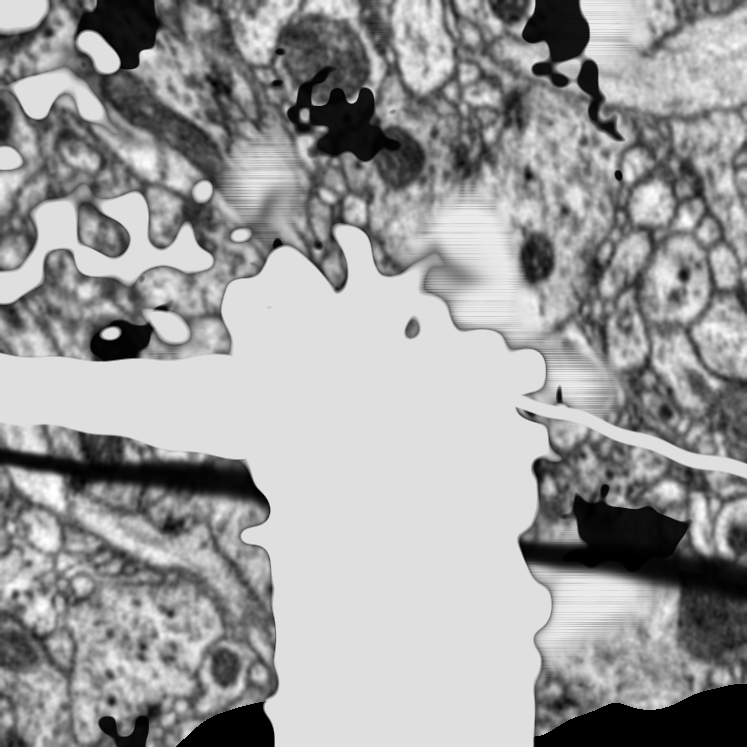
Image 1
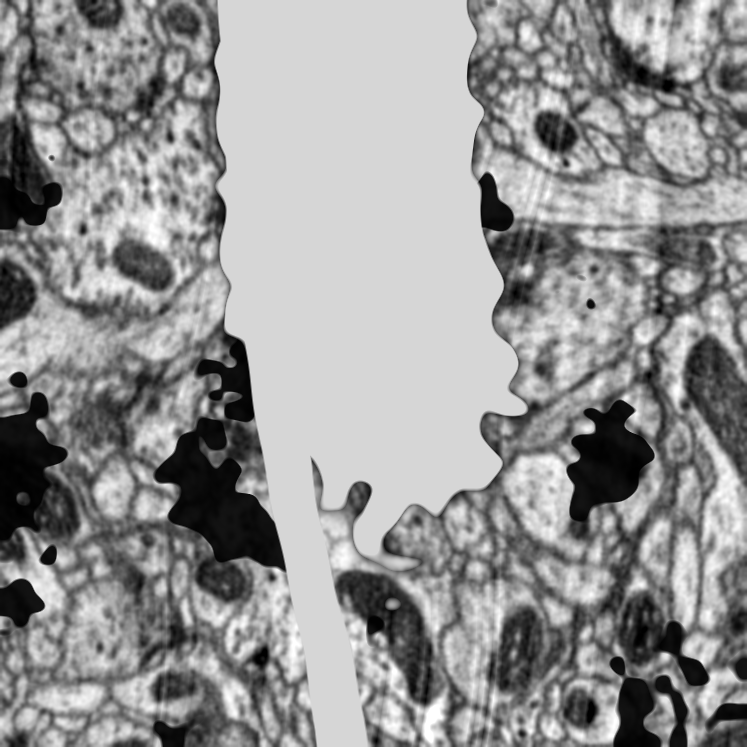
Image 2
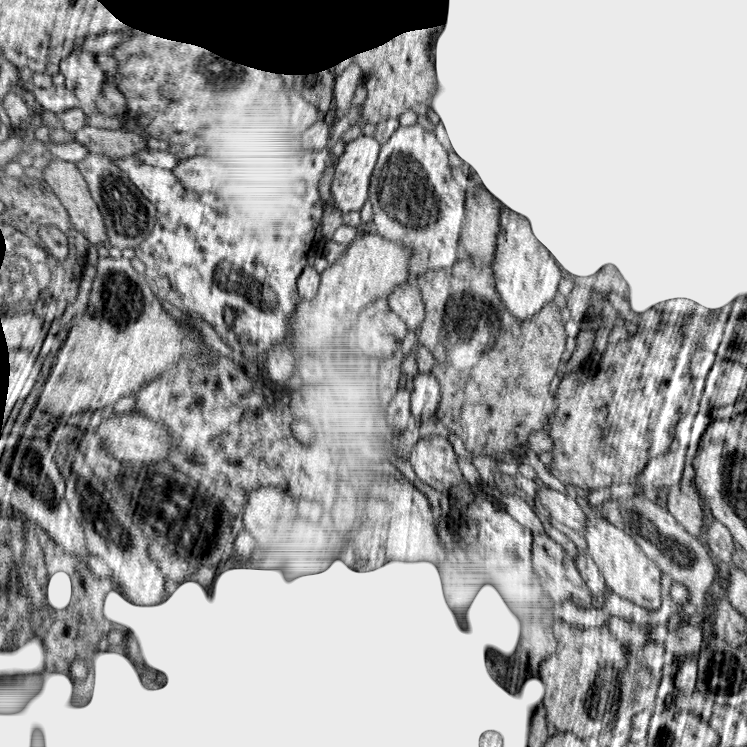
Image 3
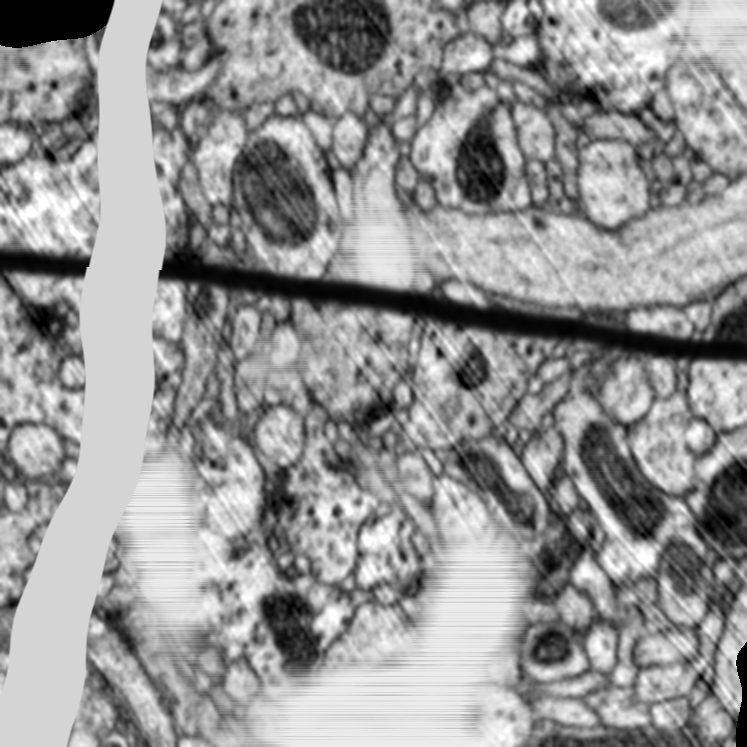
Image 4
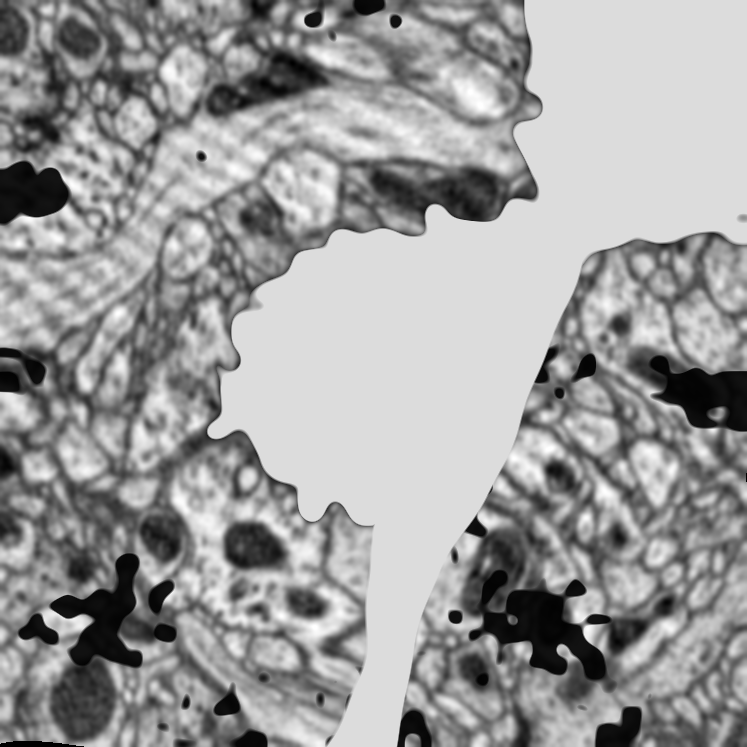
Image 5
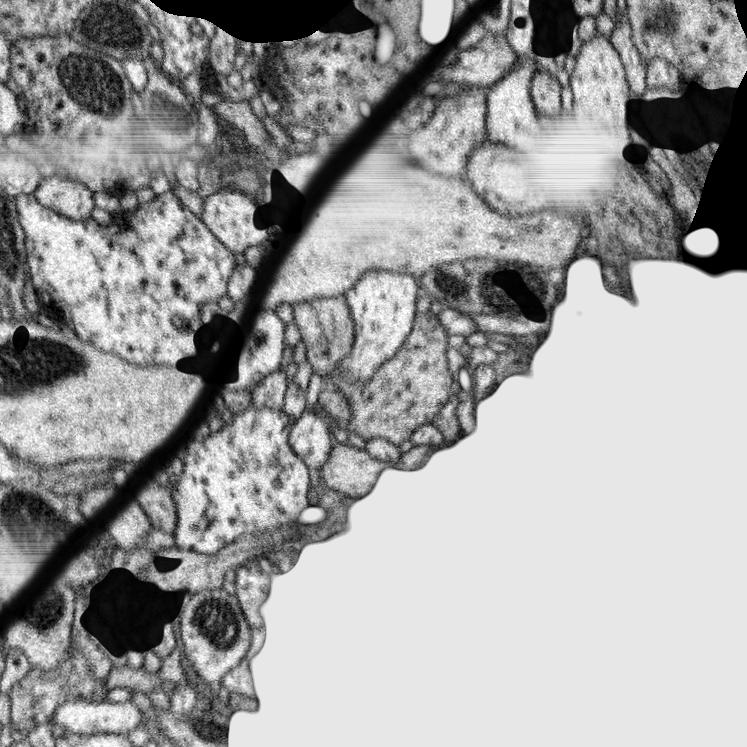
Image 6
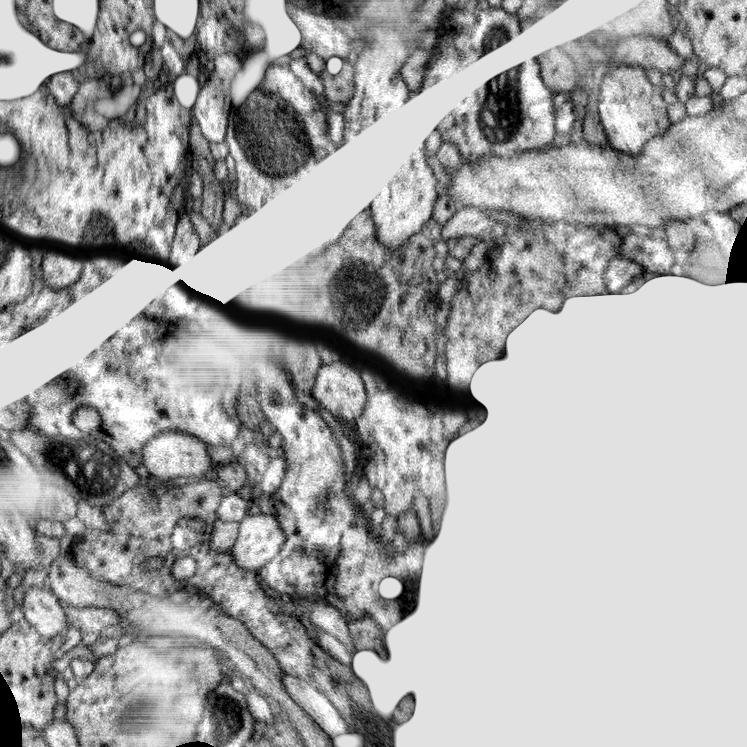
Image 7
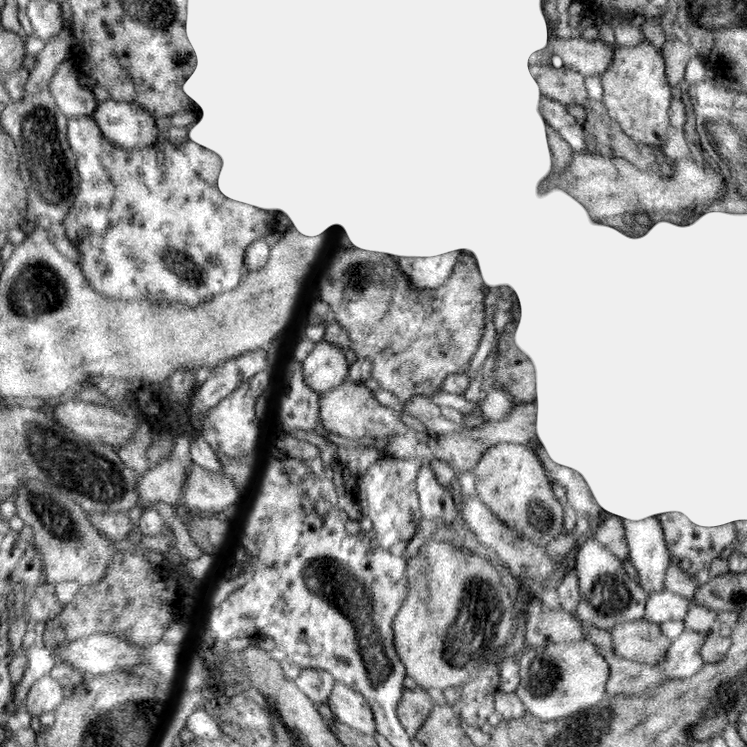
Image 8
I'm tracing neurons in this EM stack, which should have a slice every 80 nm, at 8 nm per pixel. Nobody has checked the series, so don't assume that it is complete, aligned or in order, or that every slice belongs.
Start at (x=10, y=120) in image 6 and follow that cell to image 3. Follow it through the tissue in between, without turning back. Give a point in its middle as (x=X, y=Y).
(x=82, y=76)

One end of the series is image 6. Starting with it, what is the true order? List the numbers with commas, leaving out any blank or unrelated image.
6, 5, 8, 2, 3, 4, 7, 1

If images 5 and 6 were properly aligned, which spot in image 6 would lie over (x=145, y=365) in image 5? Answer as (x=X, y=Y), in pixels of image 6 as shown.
(x=194, y=453)

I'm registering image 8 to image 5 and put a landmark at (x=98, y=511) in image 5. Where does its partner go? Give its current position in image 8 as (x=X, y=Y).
(x=209, y=539)

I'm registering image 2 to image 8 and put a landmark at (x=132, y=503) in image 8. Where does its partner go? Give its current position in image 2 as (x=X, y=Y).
(x=80, y=528)

